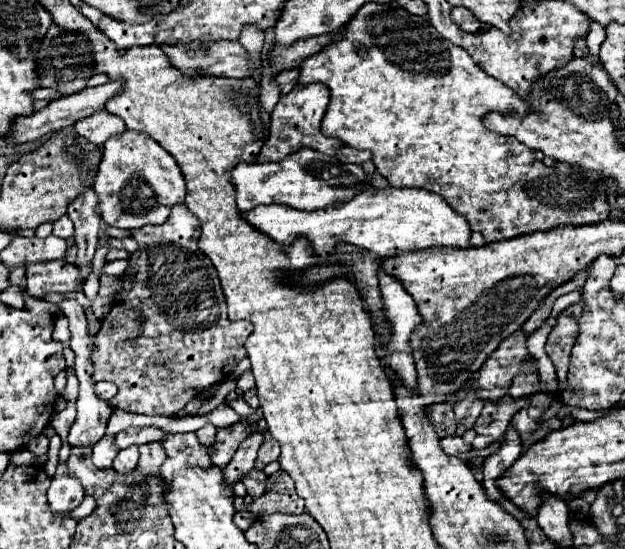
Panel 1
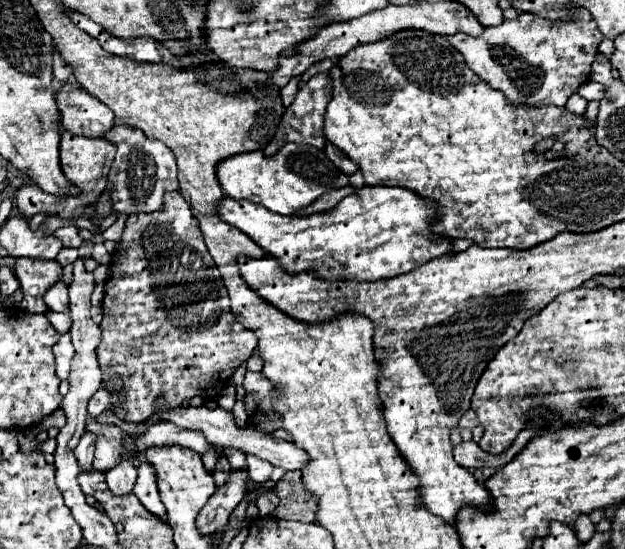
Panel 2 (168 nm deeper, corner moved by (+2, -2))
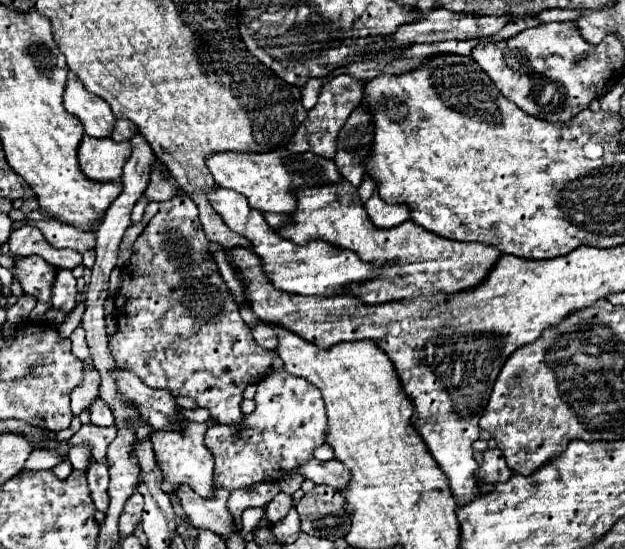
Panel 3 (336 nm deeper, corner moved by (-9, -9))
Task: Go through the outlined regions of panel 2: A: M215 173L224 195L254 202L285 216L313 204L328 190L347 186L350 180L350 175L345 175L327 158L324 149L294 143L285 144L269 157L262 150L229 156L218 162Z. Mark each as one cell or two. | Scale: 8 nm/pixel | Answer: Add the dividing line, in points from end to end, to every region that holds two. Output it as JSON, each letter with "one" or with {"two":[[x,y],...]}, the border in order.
{"A":"one"}

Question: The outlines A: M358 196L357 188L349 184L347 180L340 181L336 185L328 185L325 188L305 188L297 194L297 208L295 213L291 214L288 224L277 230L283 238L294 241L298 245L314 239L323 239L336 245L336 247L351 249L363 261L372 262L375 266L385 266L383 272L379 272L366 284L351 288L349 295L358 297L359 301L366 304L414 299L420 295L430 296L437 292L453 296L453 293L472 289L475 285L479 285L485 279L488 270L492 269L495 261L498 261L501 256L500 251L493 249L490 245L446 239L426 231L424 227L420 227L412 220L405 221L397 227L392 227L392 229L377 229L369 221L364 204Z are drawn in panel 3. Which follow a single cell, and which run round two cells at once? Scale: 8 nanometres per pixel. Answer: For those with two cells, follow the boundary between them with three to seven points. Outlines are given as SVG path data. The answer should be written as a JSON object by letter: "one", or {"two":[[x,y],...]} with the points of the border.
{"A":"one"}

